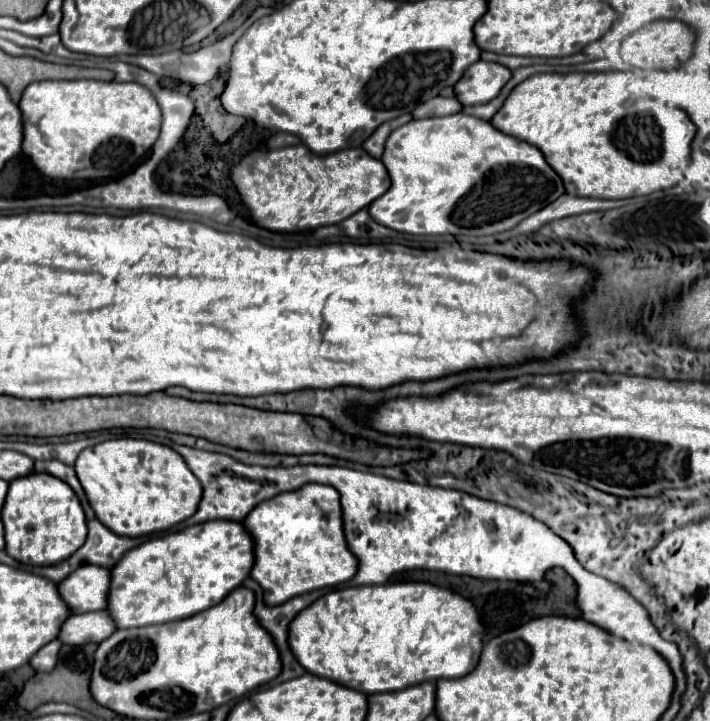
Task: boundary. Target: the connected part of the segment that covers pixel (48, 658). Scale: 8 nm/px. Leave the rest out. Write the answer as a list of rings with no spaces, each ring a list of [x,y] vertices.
[[[53,640],[49,642],[47,646],[43,646],[33,658],[31,658],[31,666],[37,670],[37,672],[51,672],[57,664],[57,656],[59,656],[59,650],[61,650],[61,642],[59,640]]]

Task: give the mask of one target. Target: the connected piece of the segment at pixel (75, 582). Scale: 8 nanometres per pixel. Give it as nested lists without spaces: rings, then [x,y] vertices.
[[[81,566],[59,584],[59,592],[71,612],[93,612],[107,606],[109,584],[111,570],[101,566]]]

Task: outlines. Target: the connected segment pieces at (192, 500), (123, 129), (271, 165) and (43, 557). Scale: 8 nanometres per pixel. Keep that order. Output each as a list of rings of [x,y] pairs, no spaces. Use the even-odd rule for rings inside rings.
[[[115,438],[85,448],[73,468],[101,524],[121,536],[137,538],[169,530],[197,512],[203,494],[181,454],[144,438]]]
[[[45,80],[45,82],[35,82],[35,84],[31,84],[29,88],[25,88],[25,94],[23,94],[23,98],[21,98],[21,102],[19,102],[19,108],[21,108],[21,114],[23,114],[23,124],[25,124],[25,138],[23,138],[23,152],[31,158],[31,162],[39,168],[39,172],[41,174],[45,174],[45,176],[49,176],[49,178],[63,178],[63,180],[73,180],[73,178],[83,178],[83,180],[115,180],[115,178],[119,178],[119,174],[121,172],[125,172],[125,170],[121,170],[121,168],[125,168],[127,166],[127,174],[129,172],[133,172],[135,168],[137,168],[137,164],[149,154],[149,150],[153,148],[153,144],[157,142],[157,138],[159,138],[159,130],[161,130],[161,108],[159,108],[159,104],[157,104],[157,100],[155,100],[155,96],[145,88],[145,86],[141,86],[141,84],[137,84],[137,82],[127,82],[127,84],[121,84],[121,82],[99,82],[99,80]]]
[[[303,144],[277,150],[255,150],[235,166],[231,180],[249,208],[253,222],[273,232],[301,232],[339,224],[367,208],[391,188],[385,164],[369,156],[363,148],[345,148],[319,156]]]
[[[31,472],[9,482],[3,506],[7,554],[23,564],[57,564],[79,550],[87,538],[87,522],[77,494],[51,474]]]

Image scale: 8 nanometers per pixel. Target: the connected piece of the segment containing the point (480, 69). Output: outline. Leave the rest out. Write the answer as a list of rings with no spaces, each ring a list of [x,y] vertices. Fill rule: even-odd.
[[[475,62],[469,66],[455,86],[455,96],[463,106],[485,104],[499,96],[501,88],[509,82],[511,70],[495,62]]]

